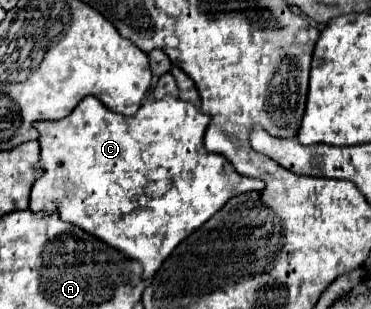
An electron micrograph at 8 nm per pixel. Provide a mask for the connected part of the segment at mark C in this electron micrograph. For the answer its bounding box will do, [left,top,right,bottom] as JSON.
[29,96,263,278]

